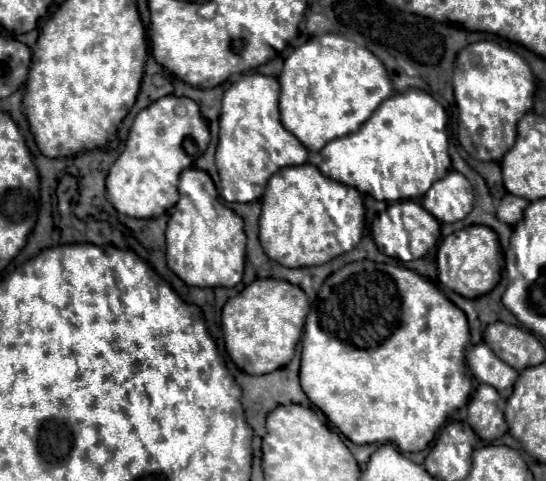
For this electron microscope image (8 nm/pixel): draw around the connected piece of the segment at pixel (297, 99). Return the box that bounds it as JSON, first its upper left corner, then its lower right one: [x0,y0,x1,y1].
[278,33,392,151]

